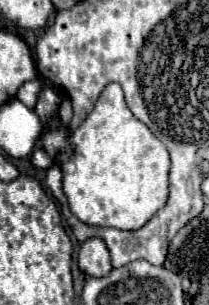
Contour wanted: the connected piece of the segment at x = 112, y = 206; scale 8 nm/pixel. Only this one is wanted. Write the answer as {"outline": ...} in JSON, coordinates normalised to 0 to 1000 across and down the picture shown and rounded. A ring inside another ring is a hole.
{"outline":[[[526,269],[364,426],[335,426],[335,393],[349,384],[340,328],[316,321],[287,341],[278,380],[297,433],[220,420],[191,446],[191,466],[220,505],[258,531],[287,531],[287,557],[306,557],[306,636],[344,702],[421,741],[526,741],[565,754],[660,754],[689,741],[689,728],[708,728],[708,715],[727,715],[727,702],[746,702],[785,662],[804,662],[813,505],[794,479],[708,426],[708,413],[689,413],[689,400],[670,400],[632,361],[612,361],[584,282],[565,269]]]}

